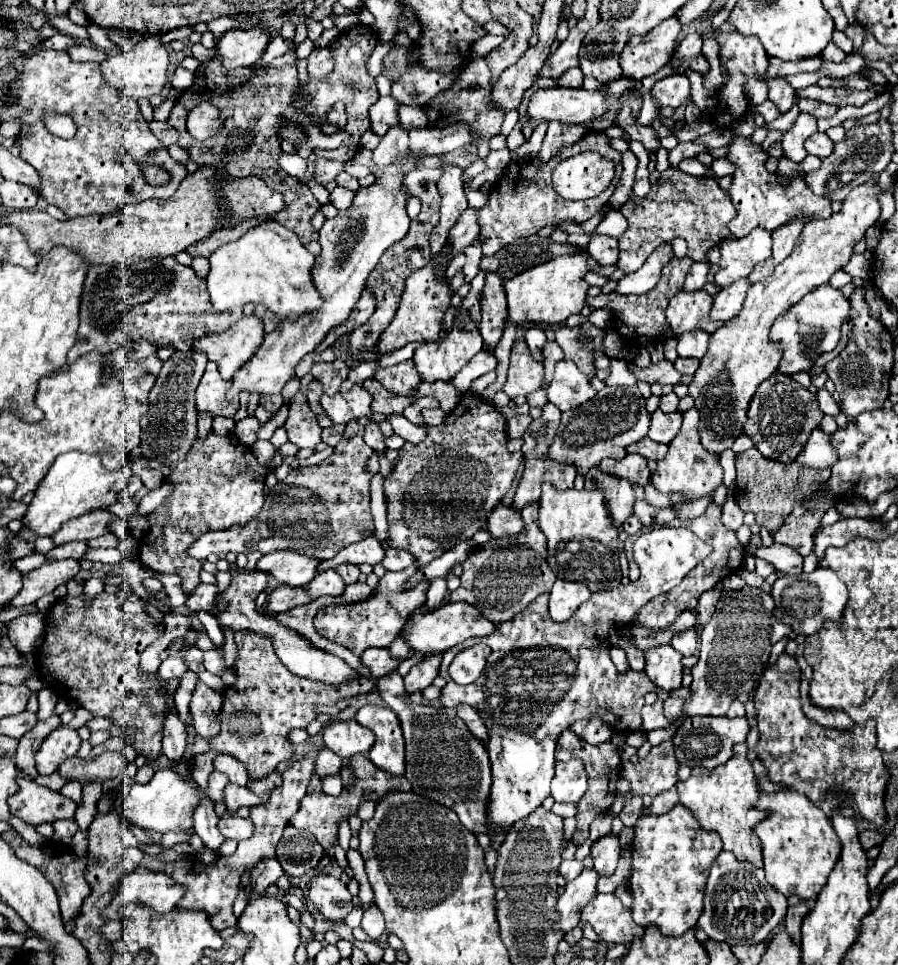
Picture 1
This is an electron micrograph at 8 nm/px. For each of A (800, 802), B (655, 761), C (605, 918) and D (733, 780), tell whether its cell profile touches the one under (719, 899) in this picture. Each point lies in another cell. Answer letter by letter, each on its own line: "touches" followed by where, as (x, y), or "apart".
A: touches (772, 884)
B: apart
C: apart
D: touches (742, 860)

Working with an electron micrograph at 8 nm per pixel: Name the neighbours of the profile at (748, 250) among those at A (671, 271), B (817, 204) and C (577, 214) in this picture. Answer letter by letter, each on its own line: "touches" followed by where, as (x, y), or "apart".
A: apart
B: touches (752, 230)
C: apart

